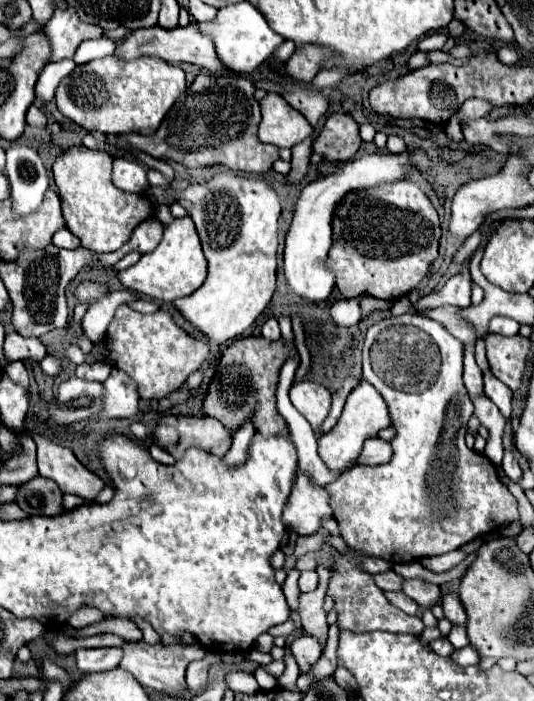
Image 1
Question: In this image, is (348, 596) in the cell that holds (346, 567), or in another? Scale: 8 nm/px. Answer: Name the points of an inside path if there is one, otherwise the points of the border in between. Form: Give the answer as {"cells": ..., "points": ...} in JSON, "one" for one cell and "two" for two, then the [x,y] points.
{"cells":"one","points":[[335,588]]}

